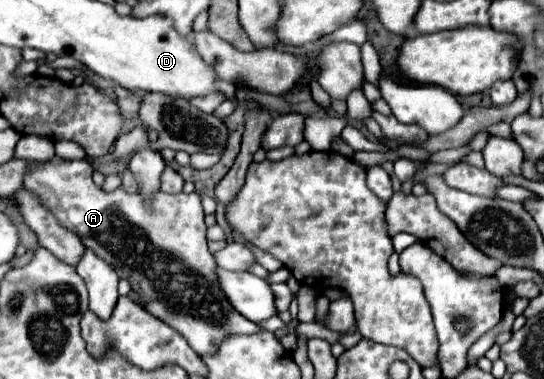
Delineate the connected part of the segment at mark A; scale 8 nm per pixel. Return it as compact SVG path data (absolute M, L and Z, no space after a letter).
M54 156L48 162L32 162L28 164L28 172L24 174L24 188L40 200L40 204L56 216L56 220L80 236L86 248L94 250L98 258L104 258L114 270L118 270L120 278L128 278L132 292L138 296L140 304L156 318L172 326L180 332L192 350L198 356L214 354L220 348L220 342L228 336L236 334L256 334L262 328L254 322L248 322L242 314L232 310L228 298L220 290L220 282L216 282L216 260L208 252L206 244L206 224L204 212L200 206L200 196L192 194L164 194L156 190L152 194L152 202L146 204L146 198L140 192L126 192L124 188L116 188L106 192L92 182L92 164L88 160L64 160Z

